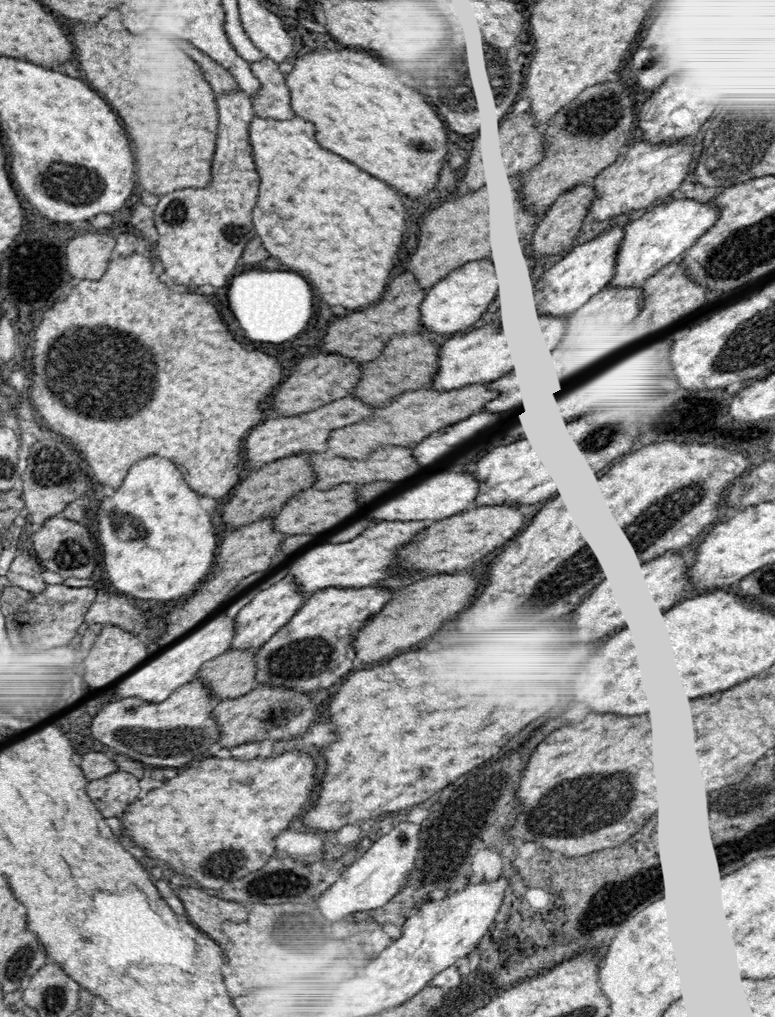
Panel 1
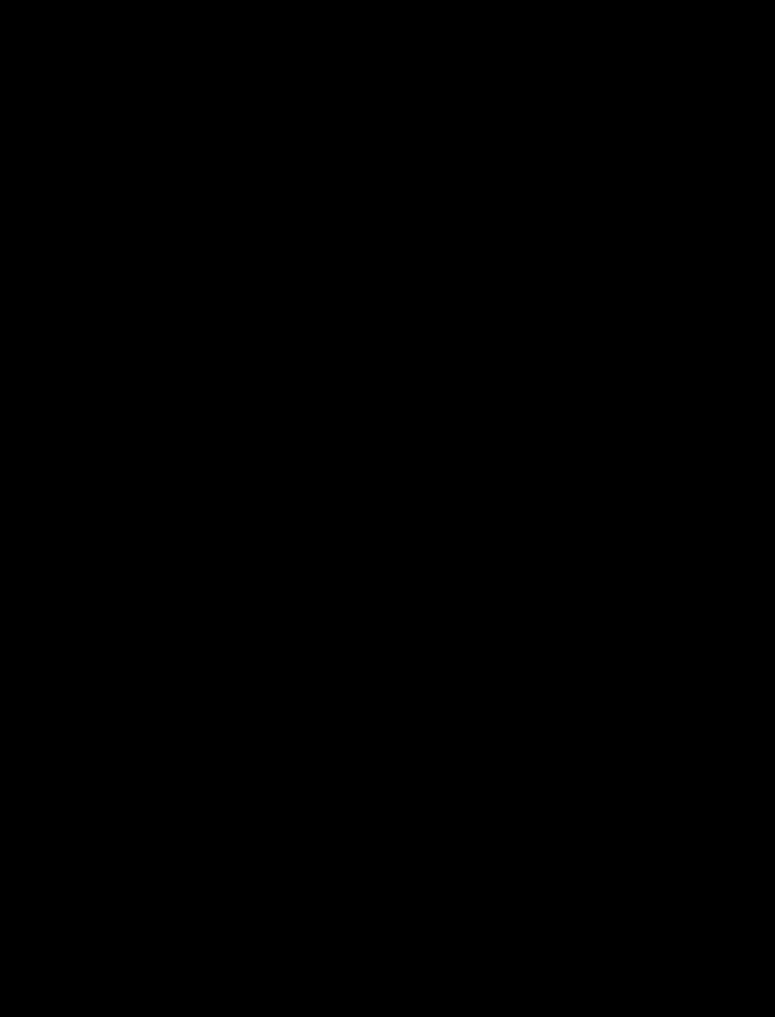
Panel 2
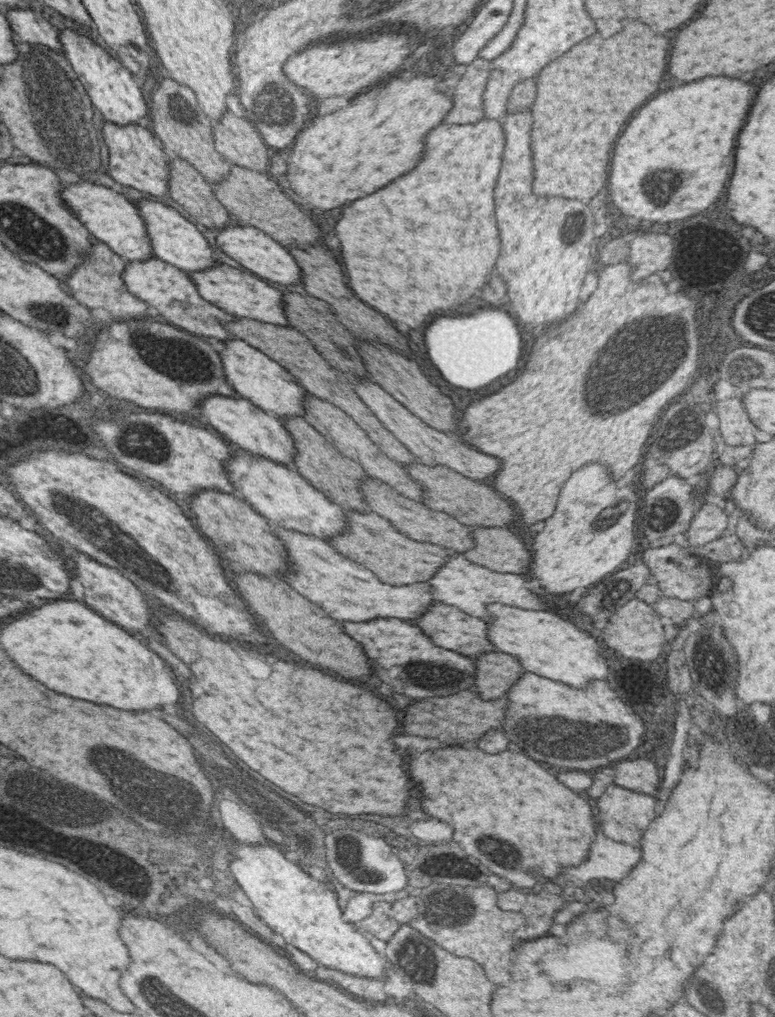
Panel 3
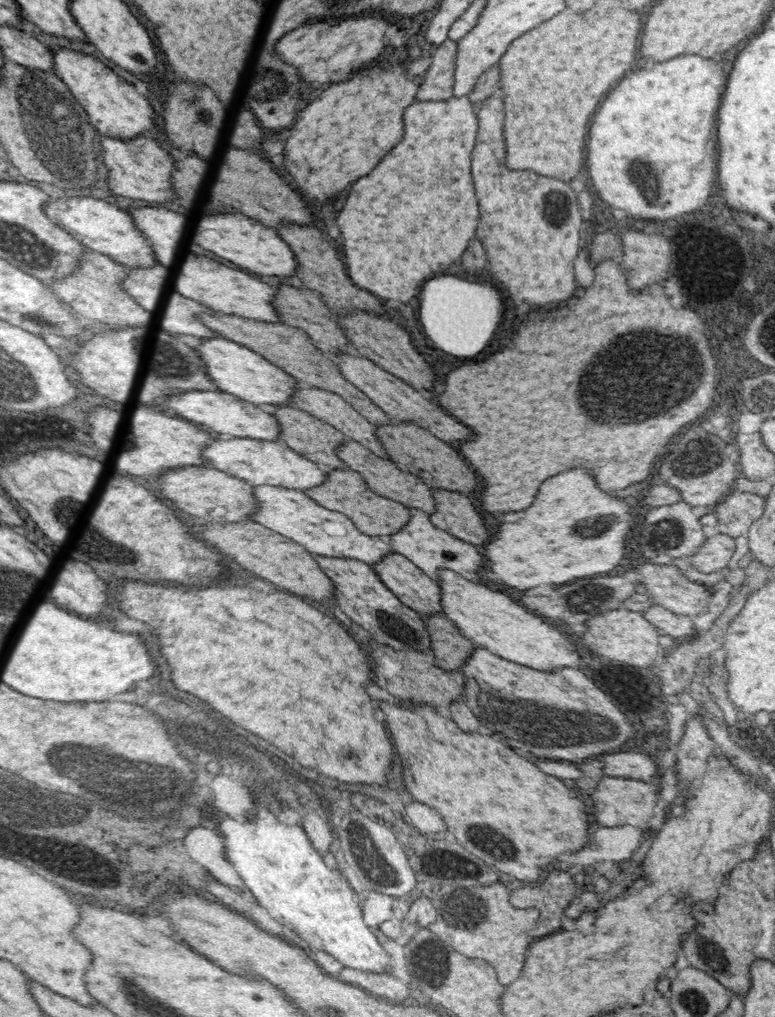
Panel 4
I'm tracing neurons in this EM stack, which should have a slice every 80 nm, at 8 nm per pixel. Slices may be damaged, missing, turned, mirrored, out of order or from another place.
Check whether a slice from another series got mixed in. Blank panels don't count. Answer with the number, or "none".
none

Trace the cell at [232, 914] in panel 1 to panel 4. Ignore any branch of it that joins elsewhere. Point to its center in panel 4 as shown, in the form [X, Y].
[551, 897]

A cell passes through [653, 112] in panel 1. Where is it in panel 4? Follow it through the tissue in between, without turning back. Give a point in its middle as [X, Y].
[114, 107]

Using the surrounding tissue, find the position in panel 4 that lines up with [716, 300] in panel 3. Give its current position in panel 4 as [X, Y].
[733, 317]

